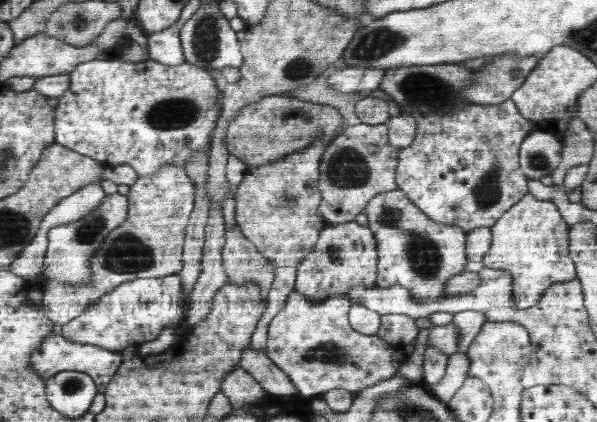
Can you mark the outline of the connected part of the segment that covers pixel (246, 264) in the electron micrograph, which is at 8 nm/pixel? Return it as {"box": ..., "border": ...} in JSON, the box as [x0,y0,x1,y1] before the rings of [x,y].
{"box":[222,224,277,311],"border":[[[237,224],[234,229],[226,230],[225,244],[222,248],[222,265],[231,284],[252,282],[260,286],[265,311],[267,292],[275,280],[277,266],[257,250],[255,244],[241,233],[241,227]]]}

